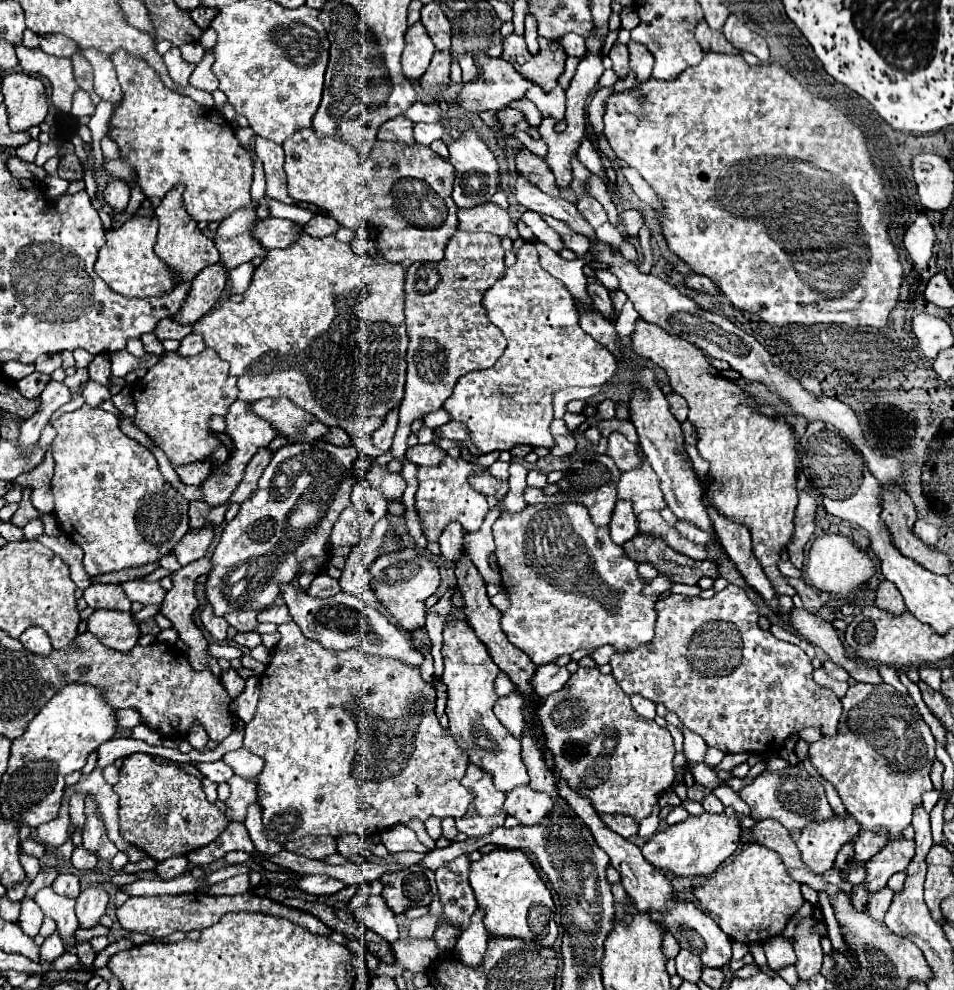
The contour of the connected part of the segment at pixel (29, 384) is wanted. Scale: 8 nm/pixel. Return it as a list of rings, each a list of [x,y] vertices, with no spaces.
[[[35,371],[35,373],[31,373],[31,375],[27,375],[27,377],[17,381],[16,387],[23,397],[35,399],[35,397],[41,395],[41,391],[45,389],[47,383],[49,383],[49,377],[39,373],[39,371]]]

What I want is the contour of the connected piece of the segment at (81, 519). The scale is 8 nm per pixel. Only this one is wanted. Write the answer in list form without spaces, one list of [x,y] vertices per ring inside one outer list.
[[[89,405],[63,413],[53,427],[57,431],[51,443],[55,459],[53,513],[63,533],[83,549],[85,571],[95,577],[143,567],[171,553],[189,529],[189,501],[165,481],[153,453],[123,435],[113,413]]]

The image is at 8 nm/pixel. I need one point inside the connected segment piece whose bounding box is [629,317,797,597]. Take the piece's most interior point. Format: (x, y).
(752, 473)

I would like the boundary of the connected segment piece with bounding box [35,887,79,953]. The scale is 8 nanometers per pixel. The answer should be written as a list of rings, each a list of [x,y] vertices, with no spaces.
[[[45,887],[45,889],[37,891],[37,899],[35,901],[41,907],[41,911],[57,923],[57,933],[61,935],[67,953],[73,953],[75,945],[77,945],[75,929],[79,927],[75,911],[73,911],[75,899],[57,895],[51,887]]]

